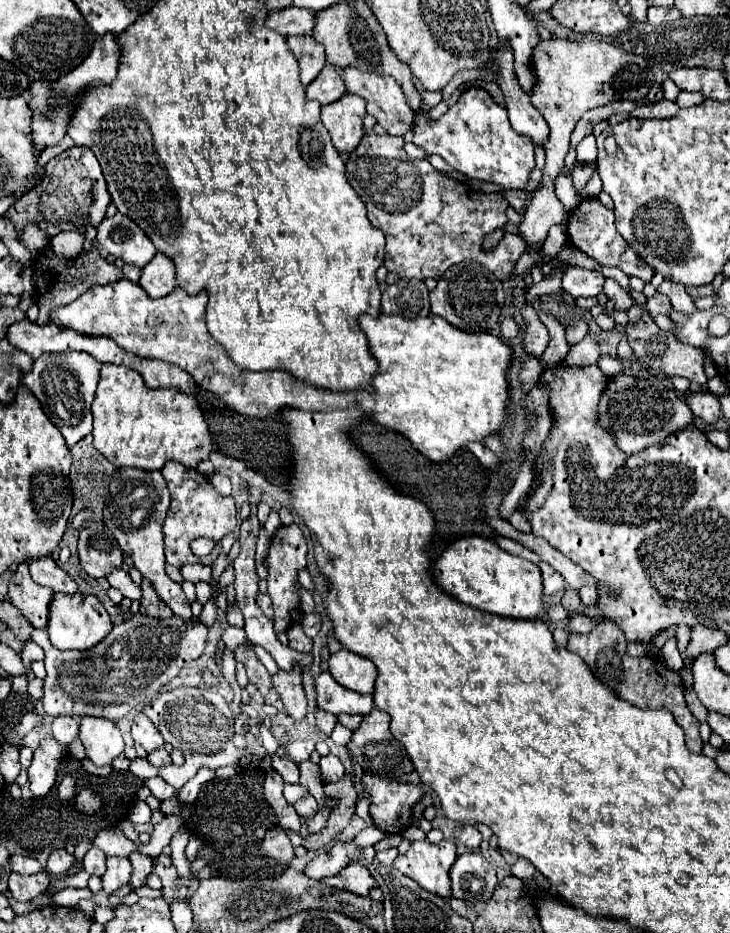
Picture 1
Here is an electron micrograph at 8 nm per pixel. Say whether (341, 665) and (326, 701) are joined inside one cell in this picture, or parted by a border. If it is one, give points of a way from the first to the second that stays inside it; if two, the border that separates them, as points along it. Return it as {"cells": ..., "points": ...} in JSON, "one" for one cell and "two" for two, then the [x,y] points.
{"cells":"two","points":[[326,668],[329,670],[329,673],[333,676],[334,682],[337,682],[340,686],[346,687],[346,690],[351,690],[361,695],[372,694]]}

